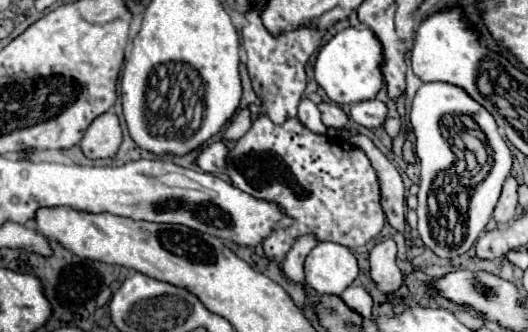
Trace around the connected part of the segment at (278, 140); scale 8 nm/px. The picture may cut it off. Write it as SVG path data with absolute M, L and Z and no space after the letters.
M258 116L252 122L252 128L248 130L248 134L242 136L234 144L234 148L230 148L226 156L224 174L228 176L232 186L240 188L242 192L250 194L256 200L276 204L286 216L294 220L292 226L272 230L272 234L264 238L262 242L264 254L274 260L282 260L300 236L314 236L318 242L332 240L352 250L360 248L368 244L374 236L378 236L386 222L386 216L380 204L378 176L368 156L360 148L350 144L348 140L334 140L330 136L320 136L310 132L308 128L300 124L298 118L288 118L284 124L274 124L268 116Z

